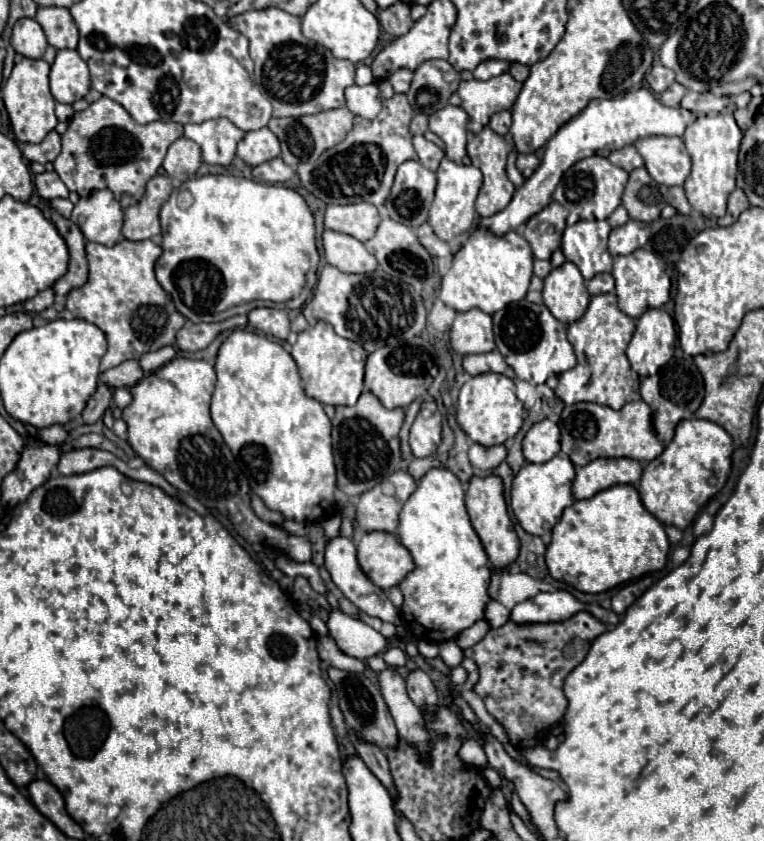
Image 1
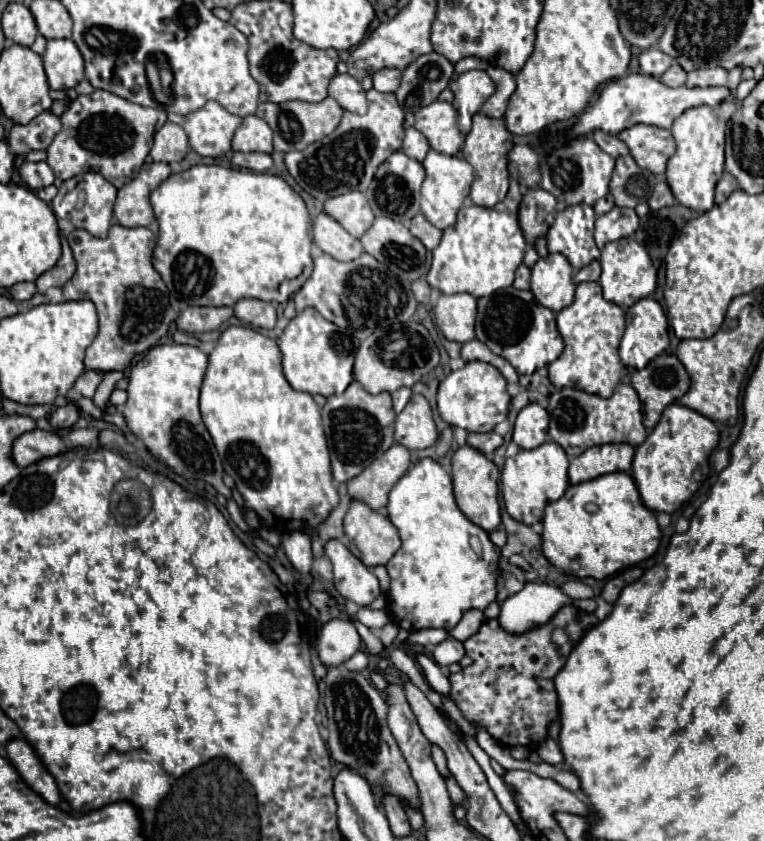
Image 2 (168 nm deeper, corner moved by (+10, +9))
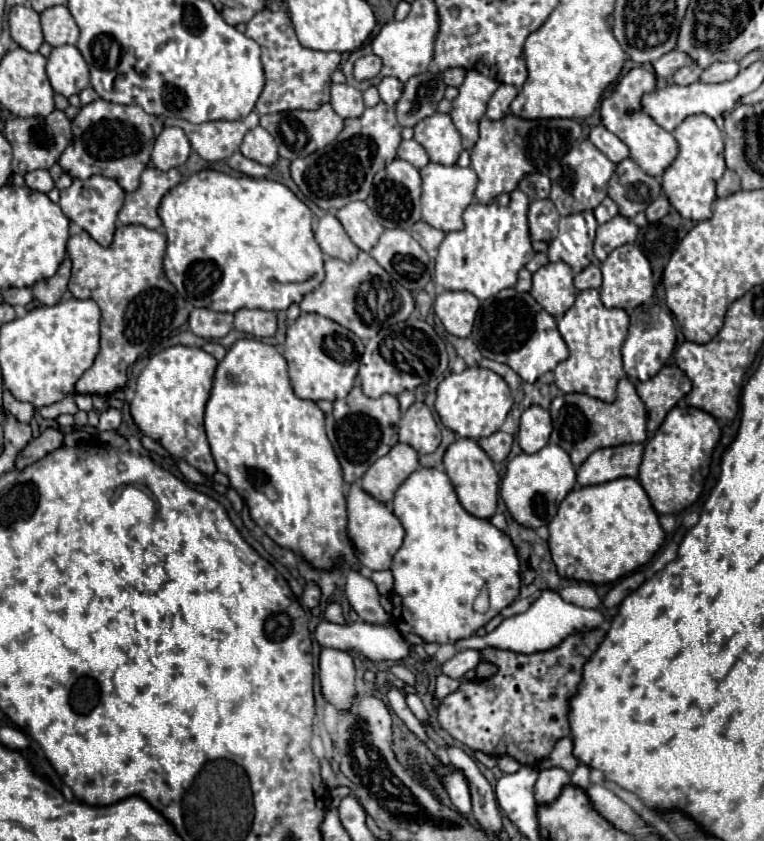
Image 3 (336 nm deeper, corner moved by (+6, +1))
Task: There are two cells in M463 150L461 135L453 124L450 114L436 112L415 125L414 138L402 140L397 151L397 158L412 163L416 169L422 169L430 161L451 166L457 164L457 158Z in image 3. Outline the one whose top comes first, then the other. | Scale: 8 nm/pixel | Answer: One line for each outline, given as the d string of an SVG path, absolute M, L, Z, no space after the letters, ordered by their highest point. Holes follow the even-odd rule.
M436 112L430 117L425 117L414 127L414 139L423 145L429 155L429 160L447 166L456 165L459 154L464 150L461 135L450 114Z
M414 138L411 140L402 140L397 151L397 158L412 163L416 169L422 169L427 163L430 163L427 151Z

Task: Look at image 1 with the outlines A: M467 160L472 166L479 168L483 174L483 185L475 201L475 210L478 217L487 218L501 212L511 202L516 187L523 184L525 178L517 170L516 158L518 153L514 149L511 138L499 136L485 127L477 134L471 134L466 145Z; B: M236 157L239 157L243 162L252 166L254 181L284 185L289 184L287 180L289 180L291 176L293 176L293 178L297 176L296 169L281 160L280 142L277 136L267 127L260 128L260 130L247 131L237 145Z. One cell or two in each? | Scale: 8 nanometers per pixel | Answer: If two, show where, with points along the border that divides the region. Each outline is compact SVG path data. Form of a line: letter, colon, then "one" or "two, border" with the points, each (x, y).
A: two, border (513, 149), (506, 156), (505, 171), (508, 179), (516, 186)
B: two, border (279, 157), (273, 157), (252, 167)

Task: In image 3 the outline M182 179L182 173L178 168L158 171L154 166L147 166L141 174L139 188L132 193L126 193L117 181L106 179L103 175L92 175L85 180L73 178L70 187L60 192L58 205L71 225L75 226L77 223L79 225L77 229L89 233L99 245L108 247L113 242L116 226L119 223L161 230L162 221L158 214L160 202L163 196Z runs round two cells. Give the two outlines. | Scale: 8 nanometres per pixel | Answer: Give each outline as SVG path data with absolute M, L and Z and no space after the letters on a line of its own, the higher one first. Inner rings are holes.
M147 166L141 174L139 188L126 193L123 207L118 213L118 222L122 225L141 225L147 229L161 230L162 221L158 214L160 202L182 179L178 168L158 171L154 166Z
M92 175L89 179L76 179L68 189L60 192L60 201L58 201L61 211L65 214L65 218L77 229L83 230L99 245L108 247L113 242L114 233L118 222L118 213L123 202L125 201L126 192L113 179L106 179L103 175Z

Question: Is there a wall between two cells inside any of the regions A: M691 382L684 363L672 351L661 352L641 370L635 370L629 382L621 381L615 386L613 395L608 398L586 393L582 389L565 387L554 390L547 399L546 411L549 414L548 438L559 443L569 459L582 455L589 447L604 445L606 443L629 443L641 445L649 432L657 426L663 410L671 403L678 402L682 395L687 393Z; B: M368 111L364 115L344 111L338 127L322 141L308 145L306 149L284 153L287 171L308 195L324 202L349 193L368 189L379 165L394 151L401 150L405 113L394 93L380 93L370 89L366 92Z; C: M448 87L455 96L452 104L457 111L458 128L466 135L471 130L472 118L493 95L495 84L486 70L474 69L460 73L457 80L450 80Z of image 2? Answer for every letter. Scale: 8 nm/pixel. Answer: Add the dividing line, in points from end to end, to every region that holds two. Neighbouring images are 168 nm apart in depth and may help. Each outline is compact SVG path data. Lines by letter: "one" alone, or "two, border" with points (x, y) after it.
A: two, border (628, 383), (638, 396), (643, 413), (642, 424), (648, 432)
B: one
C: one

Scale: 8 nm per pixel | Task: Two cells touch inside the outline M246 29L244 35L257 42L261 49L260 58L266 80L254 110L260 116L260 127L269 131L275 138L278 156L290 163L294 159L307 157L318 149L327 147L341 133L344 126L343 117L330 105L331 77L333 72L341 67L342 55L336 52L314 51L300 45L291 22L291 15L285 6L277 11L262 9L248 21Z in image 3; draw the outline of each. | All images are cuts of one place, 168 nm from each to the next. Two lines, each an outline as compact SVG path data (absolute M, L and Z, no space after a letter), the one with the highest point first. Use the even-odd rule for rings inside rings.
M285 6L277 11L262 9L248 21L246 29L244 35L257 42L261 49L260 58L266 80L254 109L259 116L297 109L316 110L330 103L331 77L343 63L340 53L314 51L300 45Z
M325 103L316 110L297 109L261 115L259 121L260 127L269 131L275 138L278 146L278 156L285 158L289 163L294 159L307 157L318 149L327 147L341 133L344 126L343 117L336 113L330 103Z

